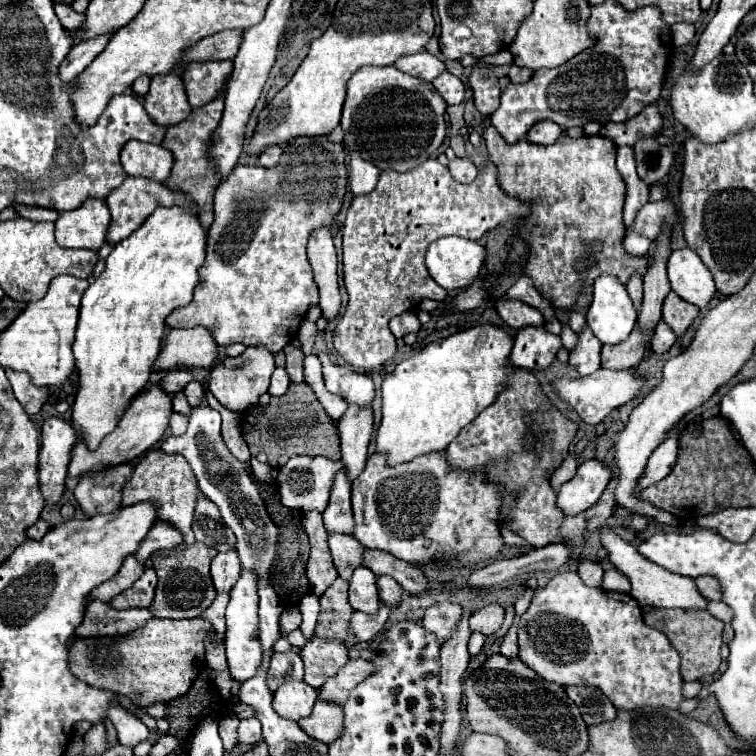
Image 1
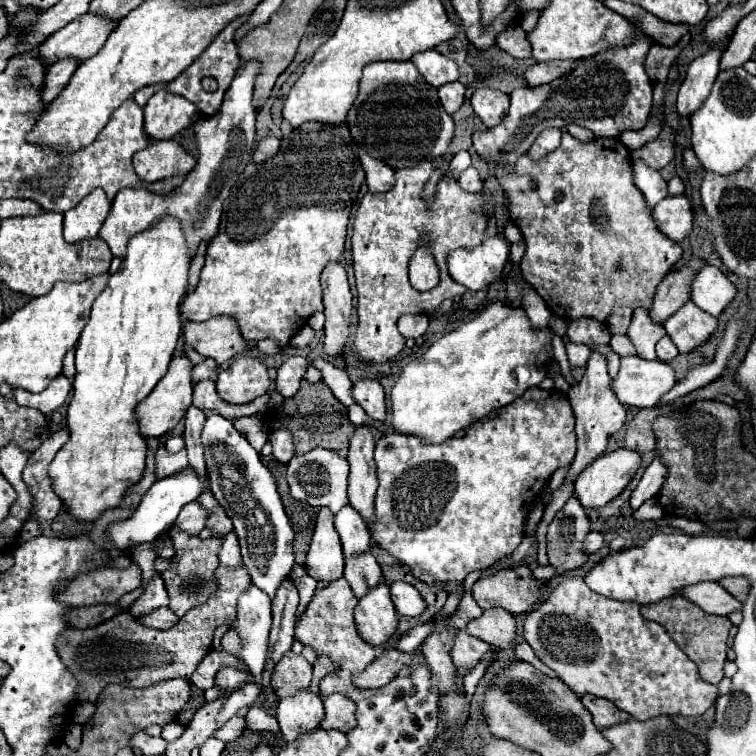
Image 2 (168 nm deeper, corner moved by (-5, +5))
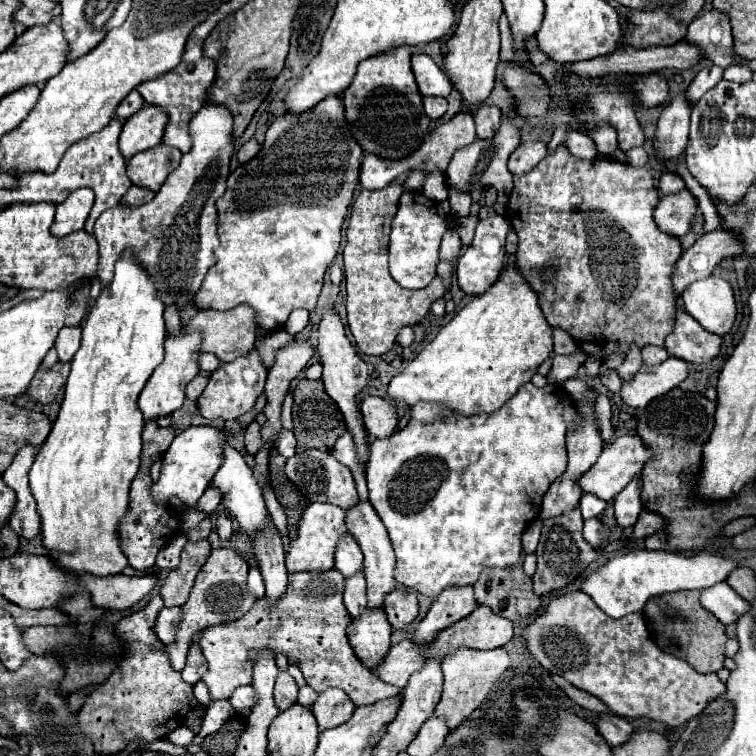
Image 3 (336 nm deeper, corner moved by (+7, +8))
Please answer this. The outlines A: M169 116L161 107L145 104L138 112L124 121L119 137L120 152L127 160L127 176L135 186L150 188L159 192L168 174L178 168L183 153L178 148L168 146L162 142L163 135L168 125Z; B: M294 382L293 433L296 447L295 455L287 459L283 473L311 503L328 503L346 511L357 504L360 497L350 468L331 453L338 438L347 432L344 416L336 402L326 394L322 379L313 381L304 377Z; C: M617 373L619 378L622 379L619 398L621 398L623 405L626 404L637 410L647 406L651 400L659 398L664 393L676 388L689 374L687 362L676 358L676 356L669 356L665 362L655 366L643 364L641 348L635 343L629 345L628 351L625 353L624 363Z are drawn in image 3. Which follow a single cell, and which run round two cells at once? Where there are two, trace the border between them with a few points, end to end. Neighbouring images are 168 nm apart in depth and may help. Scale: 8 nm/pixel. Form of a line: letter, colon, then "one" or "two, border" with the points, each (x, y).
A: two, border (162, 142), (137, 151), (127, 161)
B: two, border (330, 452), (316, 448), (307, 448), (300, 453), (295, 453)
C: two, border (643, 364), (629, 378), (622, 380)

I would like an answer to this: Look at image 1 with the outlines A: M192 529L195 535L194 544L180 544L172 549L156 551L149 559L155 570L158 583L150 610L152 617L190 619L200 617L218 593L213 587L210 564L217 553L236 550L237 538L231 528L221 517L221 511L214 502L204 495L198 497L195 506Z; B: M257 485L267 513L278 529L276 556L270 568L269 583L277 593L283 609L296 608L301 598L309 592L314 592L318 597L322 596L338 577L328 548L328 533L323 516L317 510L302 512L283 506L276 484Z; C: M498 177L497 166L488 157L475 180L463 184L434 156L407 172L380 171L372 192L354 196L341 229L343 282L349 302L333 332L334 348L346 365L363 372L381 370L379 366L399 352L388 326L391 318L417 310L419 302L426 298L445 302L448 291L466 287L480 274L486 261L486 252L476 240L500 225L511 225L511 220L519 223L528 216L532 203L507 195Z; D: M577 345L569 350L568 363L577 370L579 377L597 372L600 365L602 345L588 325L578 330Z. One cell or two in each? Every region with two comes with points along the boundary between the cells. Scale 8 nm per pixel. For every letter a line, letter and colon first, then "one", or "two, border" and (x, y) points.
A: two, border (196, 541), (202, 541), (218, 552)
B: two, border (303, 512), (301, 524), (309, 545), (305, 574), (309, 582), (309, 588), (312, 591)
C: two, border (475, 241), (459, 235), (442, 235), (426, 249), (423, 257), (426, 271), (447, 291)
D: one

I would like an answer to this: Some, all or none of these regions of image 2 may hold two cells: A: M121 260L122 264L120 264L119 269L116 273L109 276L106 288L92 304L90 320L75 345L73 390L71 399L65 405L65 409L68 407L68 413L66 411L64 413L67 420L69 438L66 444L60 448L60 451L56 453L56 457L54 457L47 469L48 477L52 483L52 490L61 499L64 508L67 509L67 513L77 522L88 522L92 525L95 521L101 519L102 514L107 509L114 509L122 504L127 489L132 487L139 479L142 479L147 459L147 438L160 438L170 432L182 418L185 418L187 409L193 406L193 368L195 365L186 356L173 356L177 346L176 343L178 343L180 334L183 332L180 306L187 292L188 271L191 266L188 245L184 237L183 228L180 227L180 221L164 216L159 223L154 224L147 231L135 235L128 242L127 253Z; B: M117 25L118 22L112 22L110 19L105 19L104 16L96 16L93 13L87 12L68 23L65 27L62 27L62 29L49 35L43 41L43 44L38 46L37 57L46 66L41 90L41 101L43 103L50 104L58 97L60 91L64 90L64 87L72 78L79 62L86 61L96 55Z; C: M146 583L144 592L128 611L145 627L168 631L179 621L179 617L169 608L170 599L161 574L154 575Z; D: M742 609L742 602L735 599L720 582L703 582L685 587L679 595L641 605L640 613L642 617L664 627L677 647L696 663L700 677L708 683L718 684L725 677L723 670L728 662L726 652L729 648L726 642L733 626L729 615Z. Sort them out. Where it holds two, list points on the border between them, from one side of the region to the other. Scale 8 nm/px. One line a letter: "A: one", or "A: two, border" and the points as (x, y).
A: two, border (173, 356), (170, 359), (167, 371), (135, 407), (139, 432), (146, 438)
B: two, border (78, 62), (74, 58), (62, 58), (50, 63), (46, 67)
C: two, border (168, 606), (160, 606), (137, 618)
D: two, border (680, 595), (697, 604), (705, 612), (728, 616)

